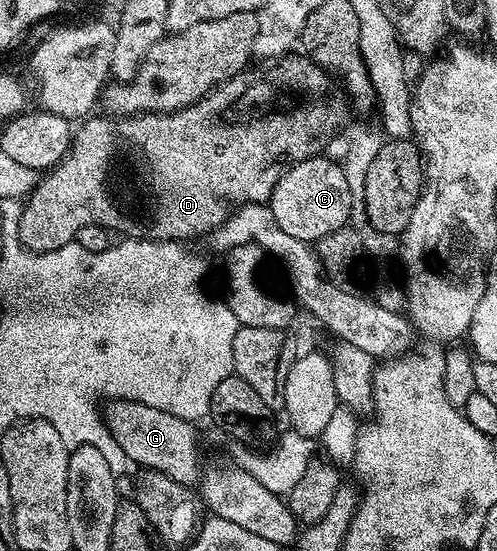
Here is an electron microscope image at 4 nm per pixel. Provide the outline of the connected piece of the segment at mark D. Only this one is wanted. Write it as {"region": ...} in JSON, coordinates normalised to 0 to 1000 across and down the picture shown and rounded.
{"region":[[[569,102],[543,120],[537,127],[507,127],[495,123],[487,132],[473,136],[471,142],[459,143],[443,156],[429,162],[414,176],[400,180],[390,191],[370,194],[366,200],[346,201],[342,205],[282,205],[262,212],[207,211],[209,214],[189,214],[181,211],[155,230],[153,241],[145,250],[145,263],[139,279],[107,303],[78,328],[76,336],[60,347],[50,361],[40,407],[36,408],[36,432],[42,436],[52,452],[62,454],[68,461],[80,457],[105,457],[113,450],[129,450],[149,439],[153,421],[177,407],[211,410],[223,421],[239,417],[245,428],[264,432],[300,432],[312,439],[354,439],[364,441],[366,432],[398,432],[421,426],[439,416],[467,383],[483,374],[493,374],[499,367],[541,368],[547,348],[559,332],[559,319],[569,307],[571,296],[559,287],[563,279],[575,287],[575,294],[588,298],[588,276],[600,283],[600,294],[610,294],[614,287],[626,285],[648,265],[648,256],[670,240],[680,229],[680,200],[664,183],[672,178],[672,156],[666,136],[650,127],[646,120],[632,114],[622,102],[592,105],[594,102]]]}

